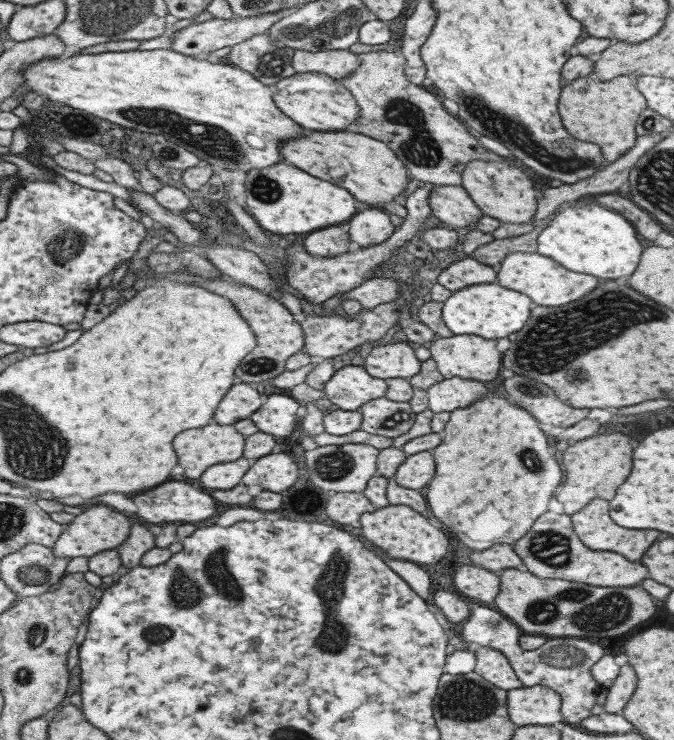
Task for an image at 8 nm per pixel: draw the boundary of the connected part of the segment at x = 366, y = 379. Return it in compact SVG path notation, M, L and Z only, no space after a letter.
M351 364L336 370L323 386L324 396L341 410L358 410L366 402L383 397L385 389L385 380L373 378L363 367Z

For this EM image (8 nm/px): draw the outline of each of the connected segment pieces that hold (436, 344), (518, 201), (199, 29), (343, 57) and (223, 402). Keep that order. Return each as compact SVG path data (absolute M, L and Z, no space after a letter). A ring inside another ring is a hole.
M457 334L451 337L437 338L431 342L428 350L437 371L444 379L459 376L488 385L488 382L497 376L501 364L502 353L495 348L495 340L485 340L483 337L473 334Z
M501 160L467 162L461 171L460 186L483 215L501 223L527 223L536 211L535 189L529 172Z
M291 8L287 10L279 9L271 13L263 13L260 15L253 15L249 17L238 17L233 15L231 18L227 19L217 19L215 17L207 17L196 19L191 22L185 28L177 30L171 34L171 49L179 54L187 55L190 57L203 56L209 52L219 50L221 48L227 48L227 46L233 46L243 40L247 40L249 36L255 36L255 34L267 33L269 26L277 20L281 20L286 14L291 14L296 8Z
M348 49L320 52L295 50L290 56L290 66L295 73L320 73L337 80L355 73L360 65L359 55L349 52Z
M233 383L221 397L211 422L232 425L238 420L248 418L261 406L264 396L247 383Z

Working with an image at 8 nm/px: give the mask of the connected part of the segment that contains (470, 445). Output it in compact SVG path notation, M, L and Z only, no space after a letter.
M489 391L483 397L477 397L471 405L449 413L441 432L441 442L431 449L435 478L427 484L425 498L433 516L441 520L463 546L483 551L499 542L511 544L529 530L539 514L547 510L547 500L554 496L563 475L557 465L558 456L553 460L549 454L552 444L547 444L547 438L537 424L531 413Z

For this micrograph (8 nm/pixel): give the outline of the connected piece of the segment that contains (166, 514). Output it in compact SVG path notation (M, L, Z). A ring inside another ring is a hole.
M165 482L153 490L147 490L139 496L133 498L135 506L137 506L137 516L143 520L143 522L149 522L149 524L161 524L161 522L173 522L173 524L181 523L193 523L201 522L201 520L207 520L215 514L215 504L213 504L213 498L203 494L201 490L189 486L189 484L183 484L183 482Z

